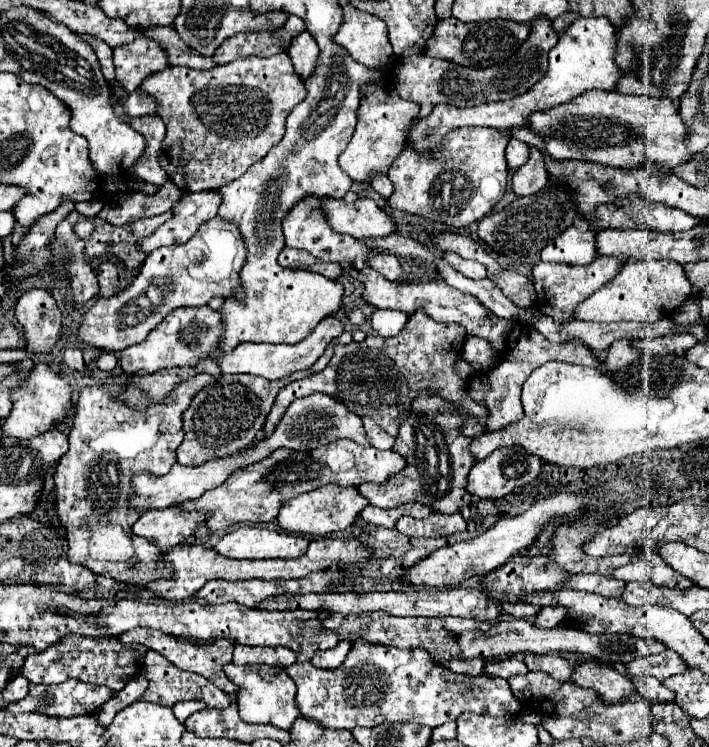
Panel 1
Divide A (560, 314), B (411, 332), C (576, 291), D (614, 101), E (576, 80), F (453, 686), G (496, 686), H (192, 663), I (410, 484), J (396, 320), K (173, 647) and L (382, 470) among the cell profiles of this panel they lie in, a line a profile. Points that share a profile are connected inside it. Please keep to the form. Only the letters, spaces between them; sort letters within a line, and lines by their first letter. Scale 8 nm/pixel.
A C
B
D
E
F G
H K
I
J
L

